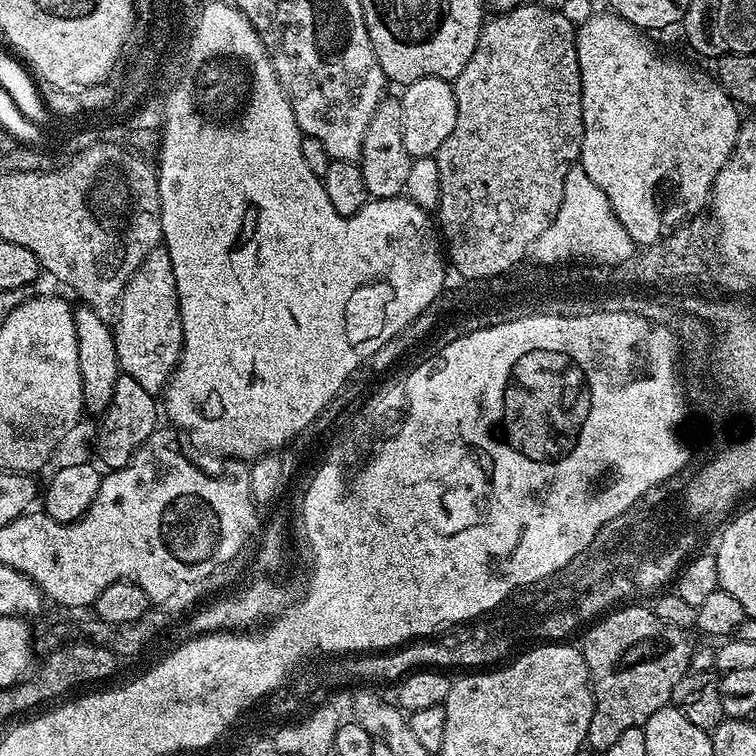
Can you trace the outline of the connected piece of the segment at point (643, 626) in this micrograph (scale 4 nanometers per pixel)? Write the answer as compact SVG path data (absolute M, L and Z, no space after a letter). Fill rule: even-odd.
M636 606L617 607L597 619L587 629L582 643L588 679L592 682L592 701L596 703L586 744L589 749L597 748L600 754L614 746L622 730L643 728L654 710L669 707L674 686L690 671L689 633L662 622L651 607L632 607Z

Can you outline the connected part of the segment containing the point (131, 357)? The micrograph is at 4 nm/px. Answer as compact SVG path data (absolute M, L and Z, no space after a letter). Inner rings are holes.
M161 246L150 250L142 266L138 266L130 282L126 282L114 317L114 335L121 373L134 378L142 390L163 393L184 345L174 266L167 248Z

